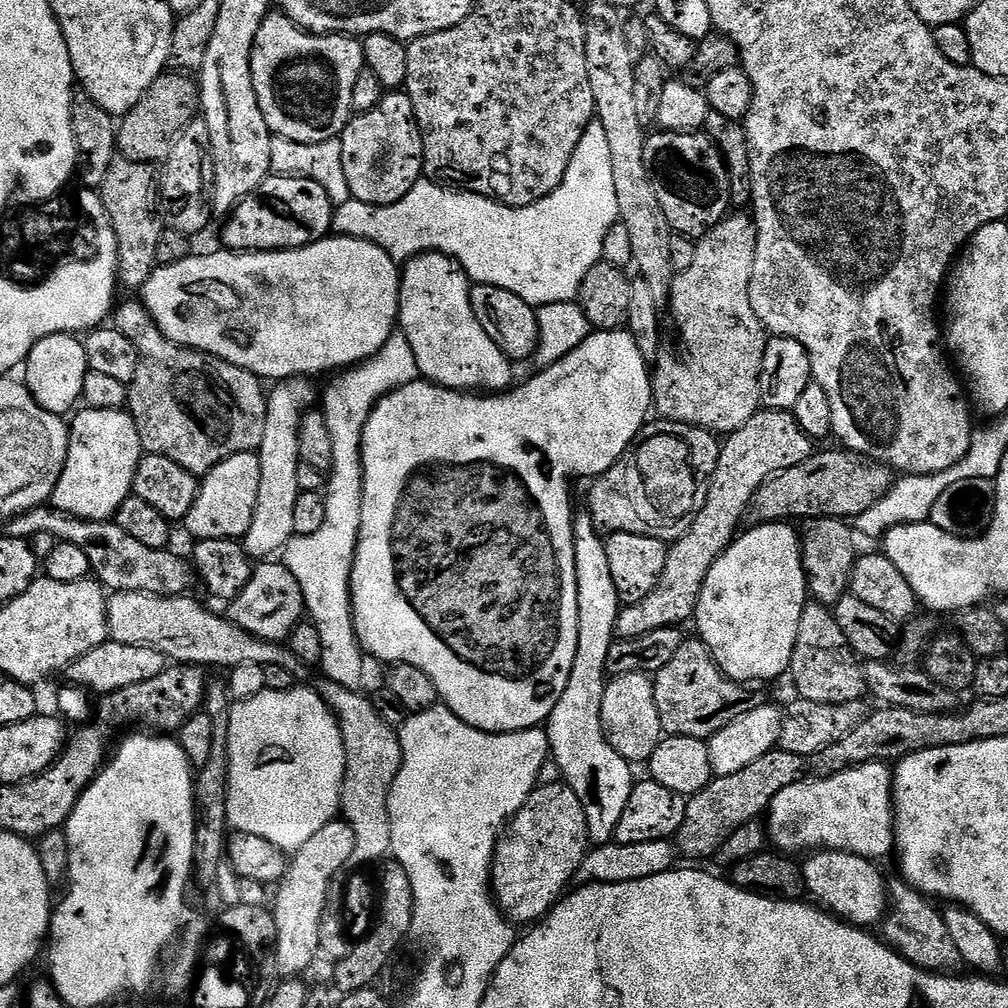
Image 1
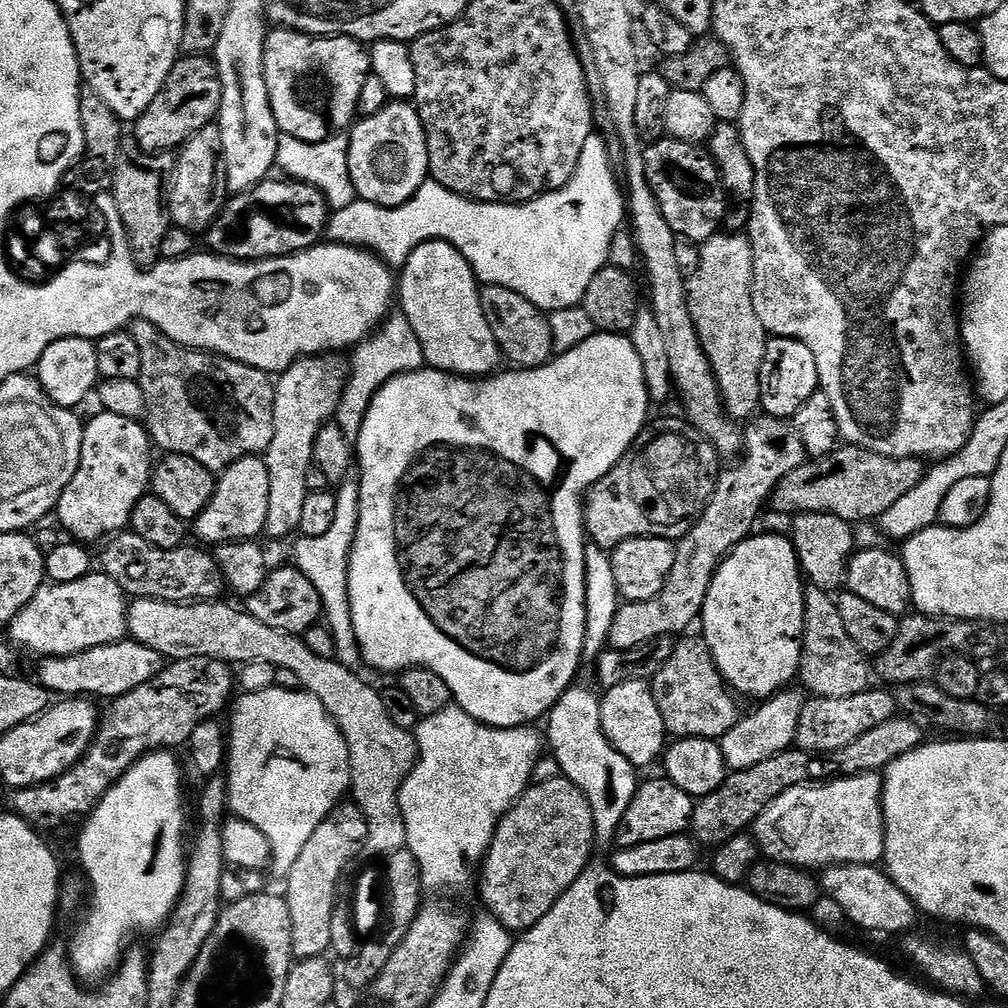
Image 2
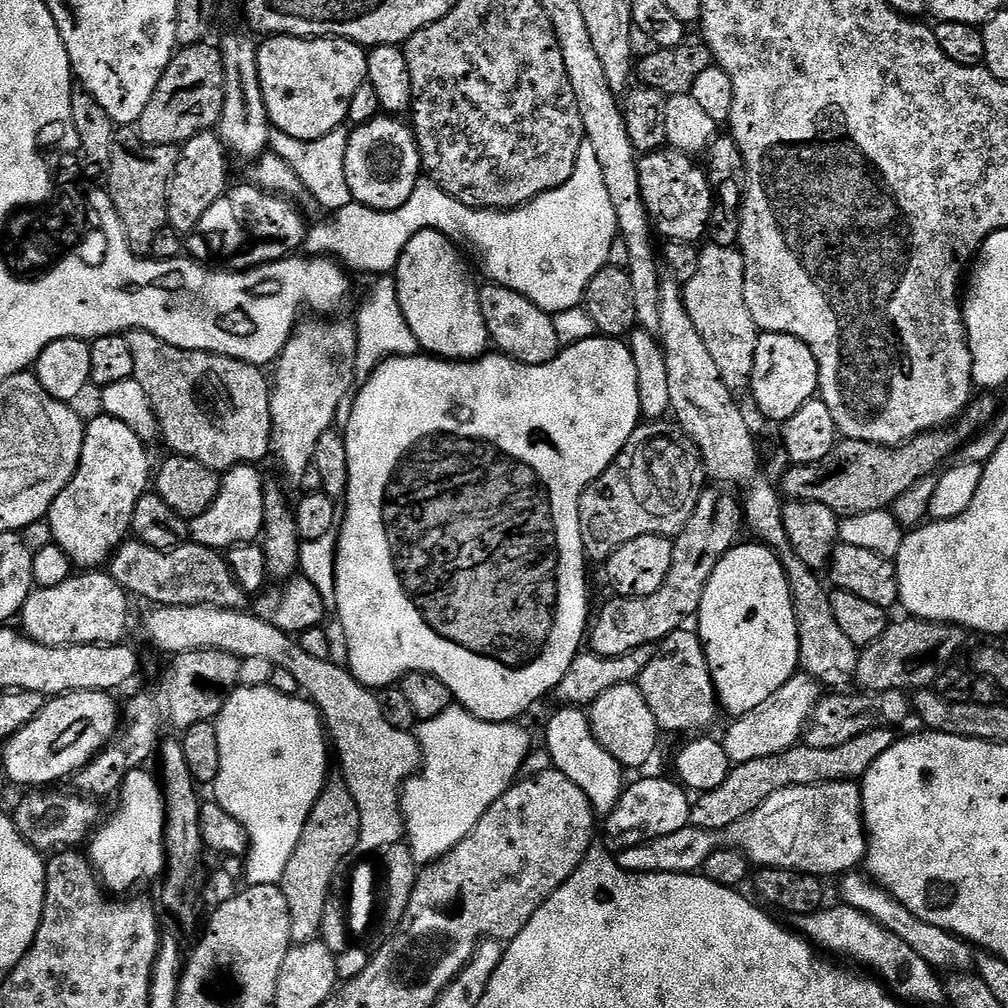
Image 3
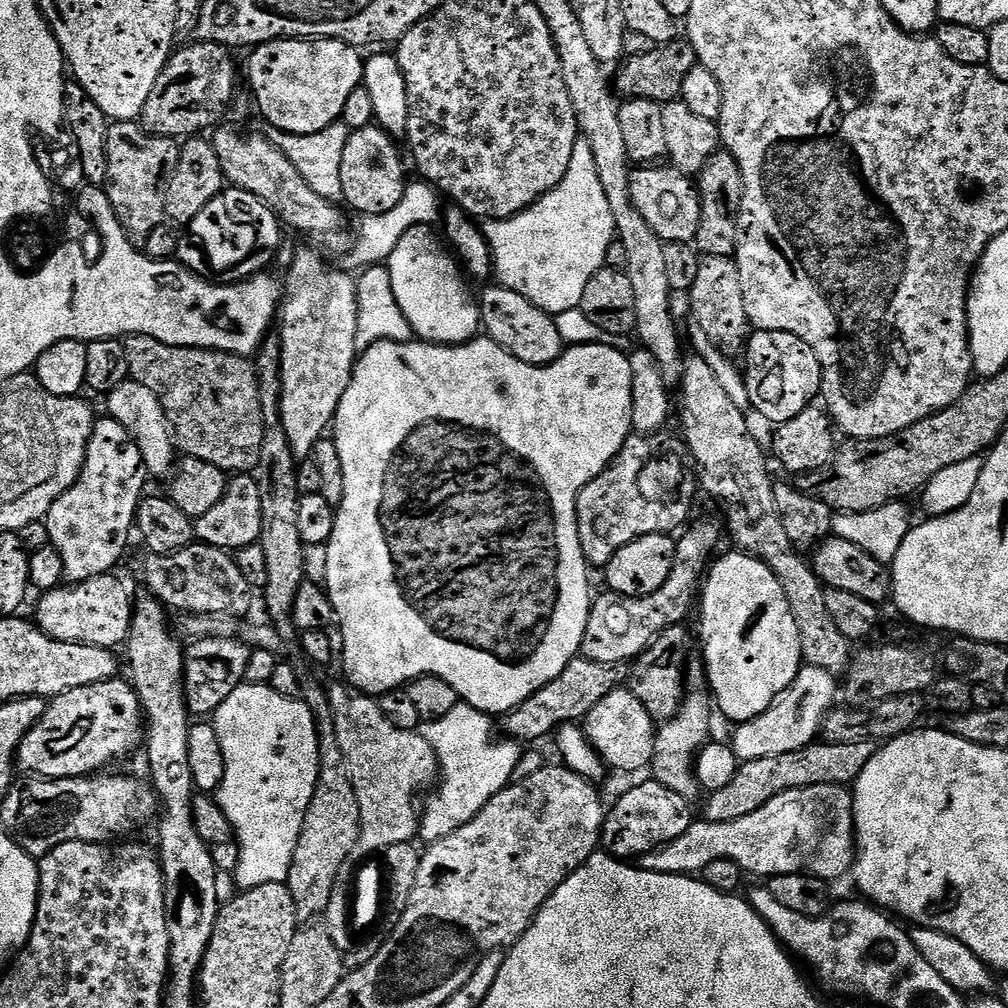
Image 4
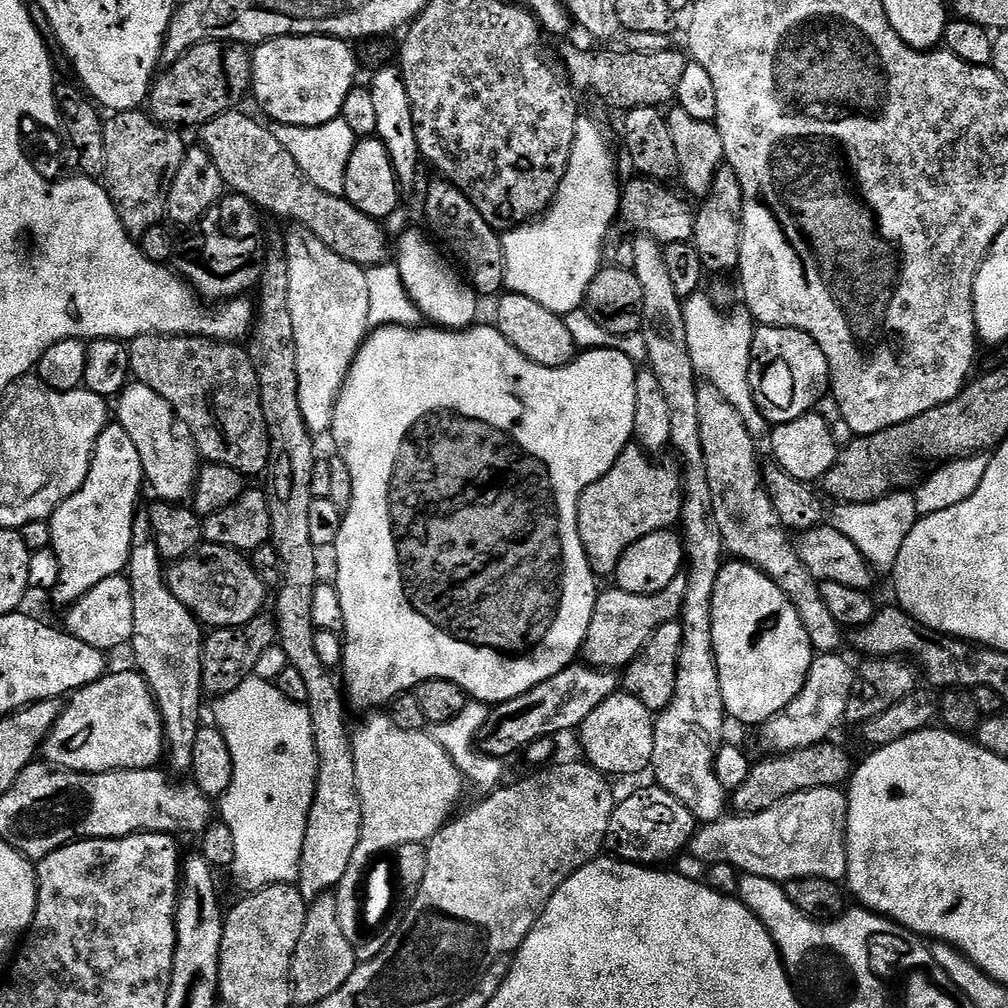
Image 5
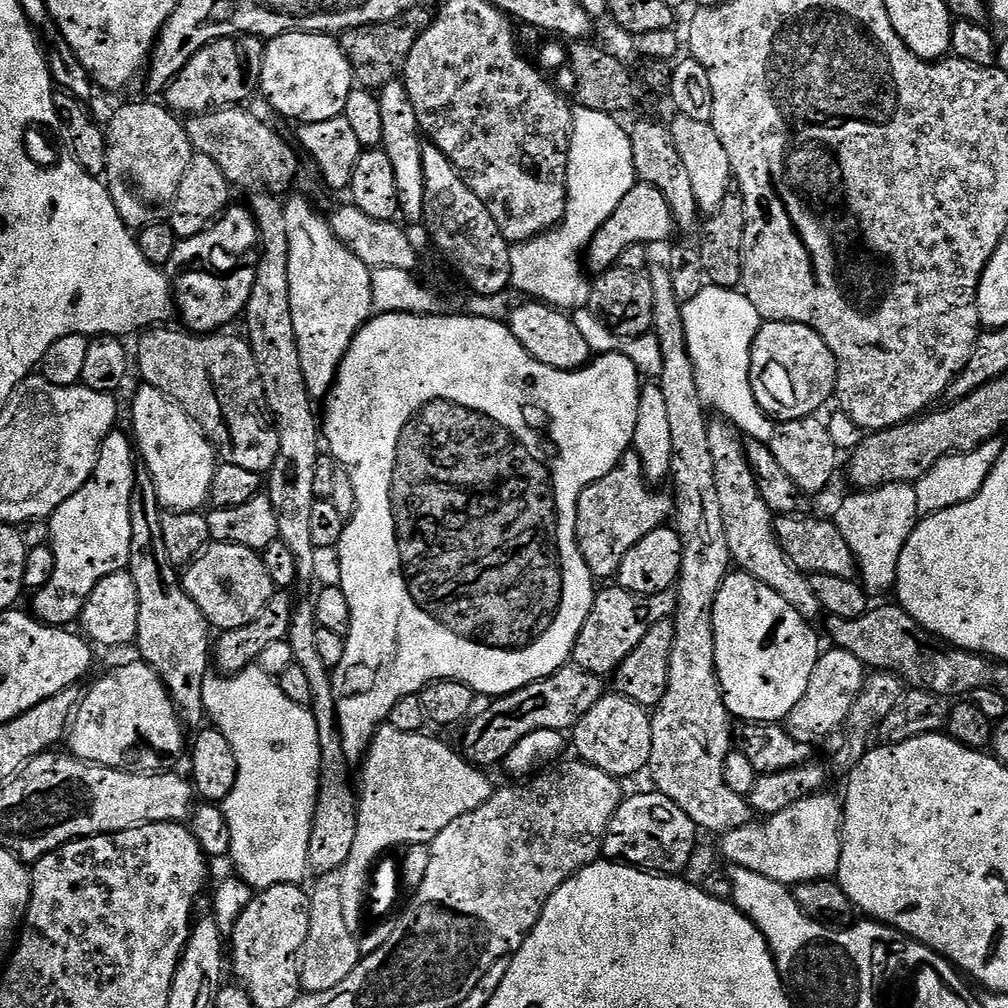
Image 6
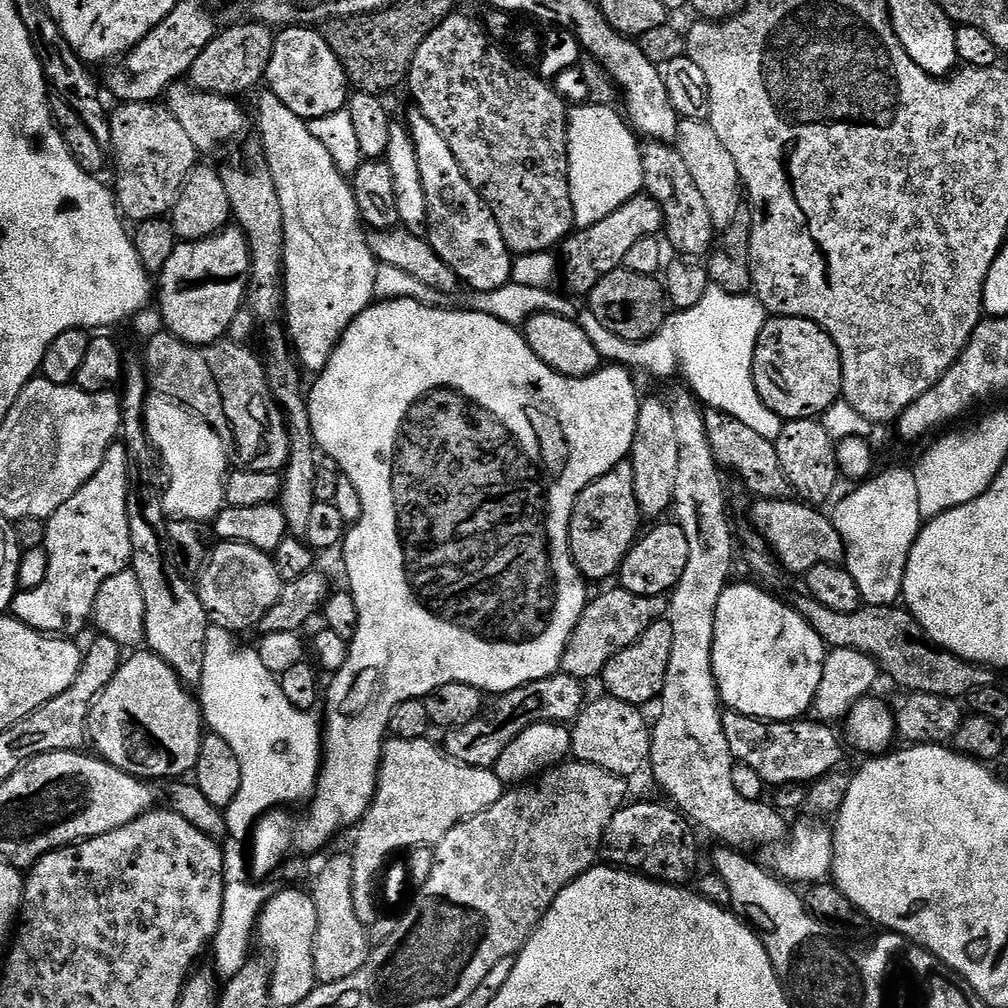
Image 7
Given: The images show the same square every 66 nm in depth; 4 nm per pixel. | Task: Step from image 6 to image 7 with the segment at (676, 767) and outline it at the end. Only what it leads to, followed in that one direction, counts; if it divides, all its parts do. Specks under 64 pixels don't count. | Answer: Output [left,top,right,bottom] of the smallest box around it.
[650,386,786,850]

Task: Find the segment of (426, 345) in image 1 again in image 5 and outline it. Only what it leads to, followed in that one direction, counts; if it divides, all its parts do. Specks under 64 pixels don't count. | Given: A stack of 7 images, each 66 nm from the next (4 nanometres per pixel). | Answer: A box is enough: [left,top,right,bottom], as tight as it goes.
[394,228,478,330]

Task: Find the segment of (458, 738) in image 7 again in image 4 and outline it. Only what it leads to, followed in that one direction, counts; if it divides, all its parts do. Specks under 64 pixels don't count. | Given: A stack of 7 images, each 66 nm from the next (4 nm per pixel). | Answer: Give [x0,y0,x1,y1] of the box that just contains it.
[503,658,629,742]

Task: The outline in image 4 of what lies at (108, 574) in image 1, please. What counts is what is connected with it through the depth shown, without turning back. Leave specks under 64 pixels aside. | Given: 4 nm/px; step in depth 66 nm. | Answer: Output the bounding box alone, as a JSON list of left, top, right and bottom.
[144,542,254,618]

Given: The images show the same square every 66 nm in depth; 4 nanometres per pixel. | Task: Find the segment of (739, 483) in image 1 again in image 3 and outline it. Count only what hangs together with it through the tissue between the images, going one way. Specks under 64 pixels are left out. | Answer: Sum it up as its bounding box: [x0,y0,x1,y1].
[590,490,745,656]

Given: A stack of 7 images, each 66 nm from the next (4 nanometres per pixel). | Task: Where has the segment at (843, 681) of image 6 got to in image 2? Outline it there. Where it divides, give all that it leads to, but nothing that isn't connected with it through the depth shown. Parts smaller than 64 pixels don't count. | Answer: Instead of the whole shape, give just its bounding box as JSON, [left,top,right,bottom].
[718,690,805,772]

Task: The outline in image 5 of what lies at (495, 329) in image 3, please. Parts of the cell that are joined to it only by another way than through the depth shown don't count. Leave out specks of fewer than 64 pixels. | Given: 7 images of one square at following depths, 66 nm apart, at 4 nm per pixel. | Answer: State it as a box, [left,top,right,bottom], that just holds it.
[494,292,578,368]

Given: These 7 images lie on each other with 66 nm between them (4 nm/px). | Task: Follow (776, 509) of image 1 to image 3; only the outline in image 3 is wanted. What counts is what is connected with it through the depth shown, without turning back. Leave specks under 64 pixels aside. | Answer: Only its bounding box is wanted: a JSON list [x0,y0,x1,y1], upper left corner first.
[782,395,998,518]

